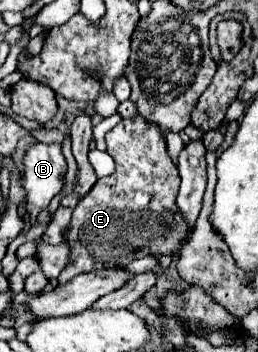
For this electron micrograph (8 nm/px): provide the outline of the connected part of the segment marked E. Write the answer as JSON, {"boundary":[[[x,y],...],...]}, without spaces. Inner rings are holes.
{"boundary":[[[143,116],[123,118],[115,128],[111,128],[105,134],[105,142],[107,142],[109,156],[115,160],[115,172],[109,178],[97,180],[73,210],[73,218],[71,218],[73,230],[67,238],[73,256],[73,266],[67,266],[61,272],[61,276],[57,278],[59,285],[67,284],[79,272],[83,274],[83,272],[109,268],[109,266],[127,266],[151,254],[173,256],[183,248],[183,244],[193,234],[193,226],[189,226],[183,212],[177,208],[177,192],[179,192],[181,176],[175,162],[169,156],[167,142],[161,128],[145,120]]]}

